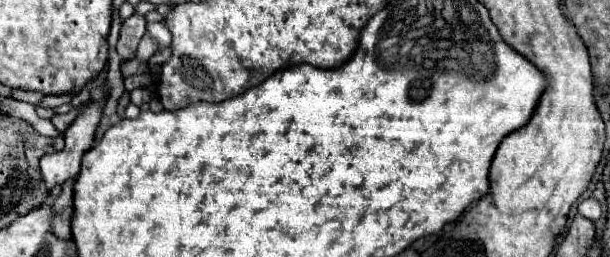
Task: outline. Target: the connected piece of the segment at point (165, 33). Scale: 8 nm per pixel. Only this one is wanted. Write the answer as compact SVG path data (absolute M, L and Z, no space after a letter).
M148 23L146 25L146 31L158 41L158 45L160 45L160 49L162 47L168 47L170 45L170 41L172 41L172 37L170 37L170 31L166 29L166 23Z

